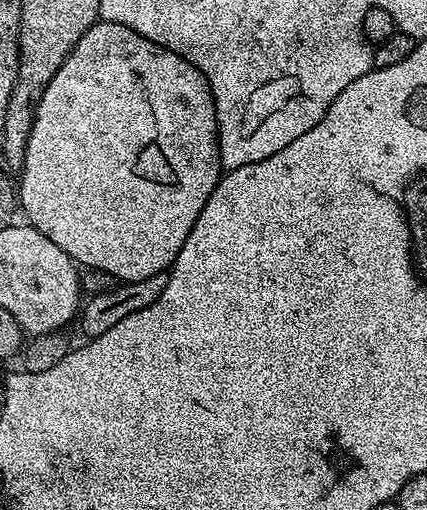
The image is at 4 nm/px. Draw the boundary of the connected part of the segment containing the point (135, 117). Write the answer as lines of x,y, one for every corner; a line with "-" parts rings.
103,20
96,21
82,36
82,40
78,40
78,44
74,44
74,48
70,52
70,56
66,56
62,68
58,68
58,72
54,72
54,76
46,84
46,88
38,100
34,124
30,128
30,140
26,144
24,164
19,171
18,177
20,177
20,182
18,180
18,206
22,212
24,209
24,214
28,217
25,218
27,225
33,226
38,232
42,232
42,236
54,240
54,244
58,244
58,248
62,248
62,252
66,252
66,256
70,256
73,262
79,264
81,267
89,266
92,270
101,270
102,273
116,278
112,280
119,280
120,282
146,280
146,276
165,273
171,267
173,260
178,256
182,244
186,244
186,236
190,236
190,232
194,228
198,216
202,216
202,208
206,208
206,200
210,200
210,192
214,192
214,188
220,183
222,177
222,167
220,165
220,133
218,132
218,124
216,123
216,109
214,108
214,100
208,87
208,81
204,78
204,73
198,68
194,68
194,64
190,64
182,56
178,56
174,52
170,52
166,48
162,48
158,44
146,40
146,36
134,32
134,28
126,28
126,24
114,24
113,22
105,22

